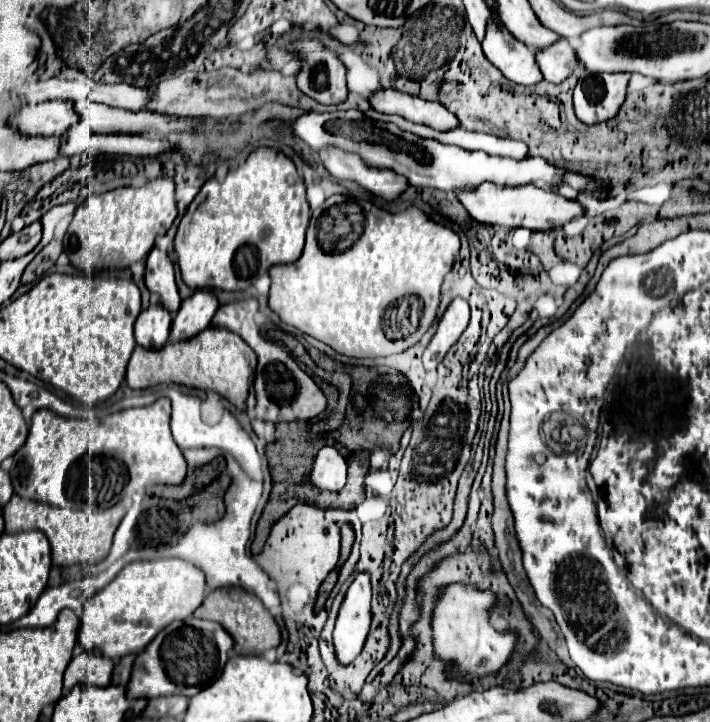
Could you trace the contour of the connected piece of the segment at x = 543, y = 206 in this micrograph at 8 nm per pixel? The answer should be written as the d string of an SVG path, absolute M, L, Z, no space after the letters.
M480 184L476 188L462 188L456 190L458 200L468 210L468 214L482 222L492 226L504 226L504 228L530 228L530 230L554 230L572 220L576 214L580 214L584 208L580 202L566 200L554 190L542 190L532 184L524 186L496 186L496 184Z

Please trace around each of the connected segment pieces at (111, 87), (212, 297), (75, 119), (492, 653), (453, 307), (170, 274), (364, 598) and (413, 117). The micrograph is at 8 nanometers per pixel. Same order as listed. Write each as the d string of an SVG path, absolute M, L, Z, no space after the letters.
M94 84L88 98L92 102L100 102L112 108L124 108L138 112L146 102L150 92L146 88L130 88L130 84Z
M198 290L190 298L182 300L182 308L172 320L172 340L188 340L196 336L206 326L210 326L220 302L216 294L208 290Z
M52 100L36 106L22 106L14 114L12 124L28 136L60 136L82 120L74 104L74 100Z
M450 586L442 596L434 612L434 648L436 656L446 662L456 662L460 672L468 672L464 678L482 678L498 672L514 650L516 636L512 632L496 632L490 626L488 610L496 604L490 592L478 592L476 588Z
M454 298L450 302L450 306L446 308L442 320L438 322L438 330L432 336L428 348L424 350L422 360L424 360L426 370L434 370L442 362L446 352L456 344L456 340L466 330L468 320L470 320L468 302L464 298Z
M152 248L146 260L146 286L152 294L158 294L164 308L174 314L180 308L180 294L176 288L176 270L166 252Z
M360 572L350 584L348 594L340 606L334 628L336 656L342 664L350 664L364 648L372 622L372 584L370 572Z
M378 90L370 98L370 106L382 114L398 114L410 122L426 124L438 130L450 130L458 126L458 120L440 102L426 102L418 96L410 96L398 90Z

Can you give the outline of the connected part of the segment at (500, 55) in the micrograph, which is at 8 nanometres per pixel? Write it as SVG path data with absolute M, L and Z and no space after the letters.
M492 18L486 26L486 36L482 40L484 56L512 82L530 86L542 80L538 66L534 64L534 52L518 42L510 32L500 28Z

